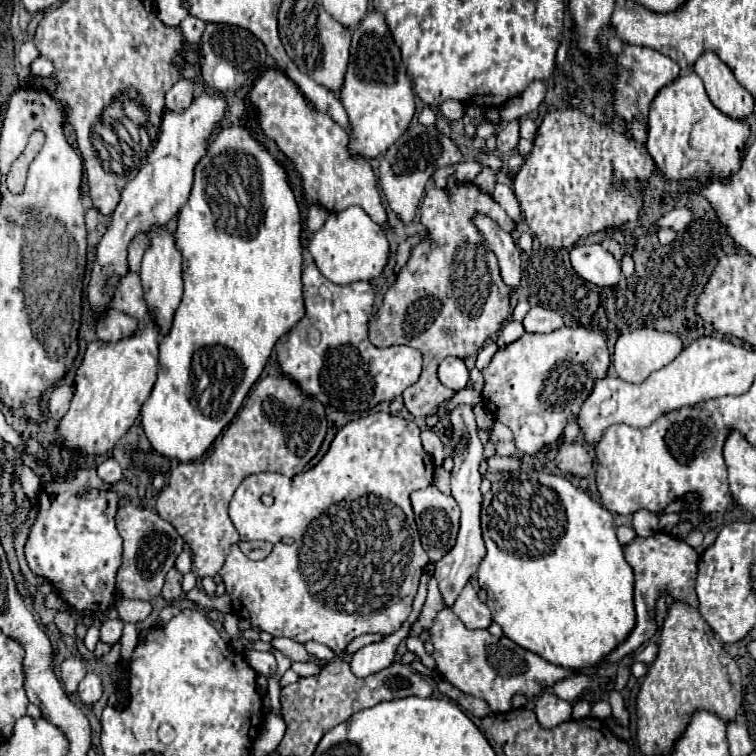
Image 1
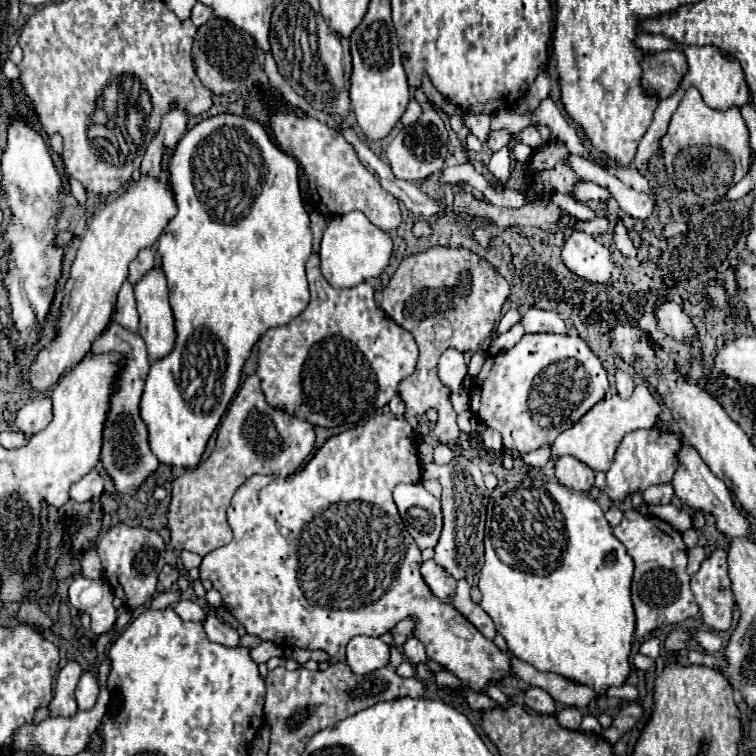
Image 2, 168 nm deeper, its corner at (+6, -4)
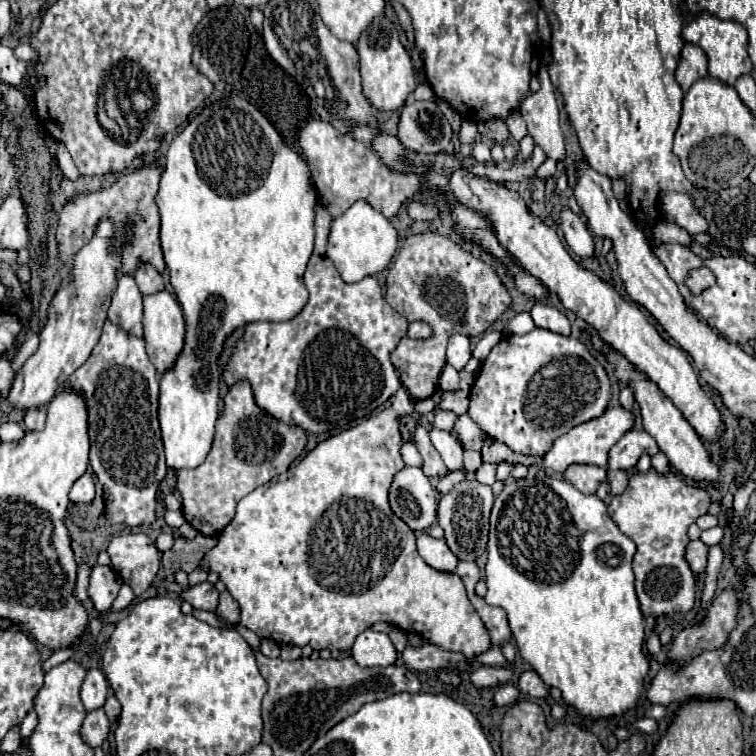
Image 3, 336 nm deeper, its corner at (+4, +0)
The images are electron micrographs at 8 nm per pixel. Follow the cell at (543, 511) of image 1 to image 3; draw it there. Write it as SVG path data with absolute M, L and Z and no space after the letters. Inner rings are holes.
M529 468L529 476L521 480L507 480L499 496L495 498L493 510L491 510L491 530L489 530L489 544L487 544L487 566L485 566L485 582L487 582L487 594L485 602L489 606L499 606L507 612L507 620L515 638L515 644L523 656L525 662L533 666L533 670L541 676L541 680L547 686L555 686L561 690L563 700L577 708L581 714L591 718L607 718L613 714L623 714L625 710L633 708L641 690L643 690L643 678L649 672L649 662L643 654L643 616L639 610L639 602L635 596L633 586L633 570L631 562L635 556L635 544L629 536L619 532L615 522L607 514L607 506L601 498L585 496L579 490L573 488L571 482L563 478L553 478L541 472L539 468Z

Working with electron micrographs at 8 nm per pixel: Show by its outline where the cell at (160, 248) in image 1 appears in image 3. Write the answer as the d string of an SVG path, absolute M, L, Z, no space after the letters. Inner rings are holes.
M167 290L143 296L143 310L145 310L145 318L143 318L143 330L145 330L145 342L147 342L147 354L153 362L153 366L157 368L159 374L163 374L167 368L171 368L171 364L175 362L175 356L179 356L179 352L183 350L183 338L185 338L185 322L183 322L183 314L181 314L181 306L179 302L173 298L173 294L169 294Z

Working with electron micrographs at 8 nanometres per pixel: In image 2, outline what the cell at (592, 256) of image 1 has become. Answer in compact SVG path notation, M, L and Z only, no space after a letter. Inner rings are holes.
M573 230L565 240L563 262L573 274L589 282L607 282L613 270L611 252L581 230Z

